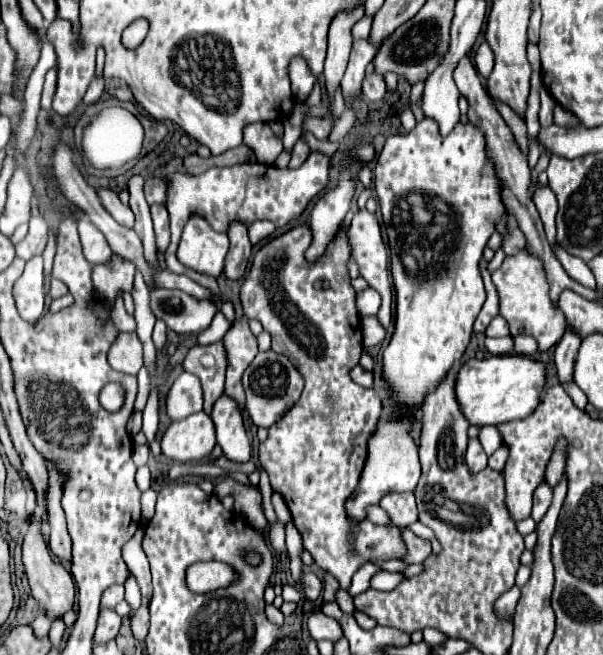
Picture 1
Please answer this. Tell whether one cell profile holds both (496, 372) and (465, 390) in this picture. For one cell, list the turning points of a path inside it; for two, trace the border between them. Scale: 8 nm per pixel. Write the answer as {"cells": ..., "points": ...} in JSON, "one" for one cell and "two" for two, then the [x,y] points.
{"cells":"one","points":[[483,390]]}

